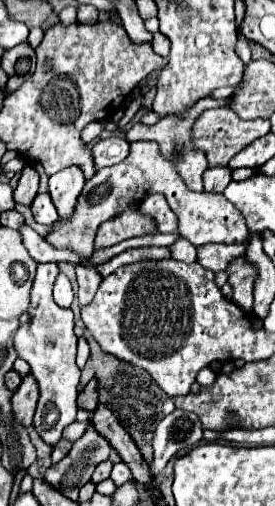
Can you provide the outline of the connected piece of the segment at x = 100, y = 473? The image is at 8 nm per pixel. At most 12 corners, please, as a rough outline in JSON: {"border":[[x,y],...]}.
{"border":[[109,460],[95,468],[91,482],[97,484],[109,478],[111,464]]}

